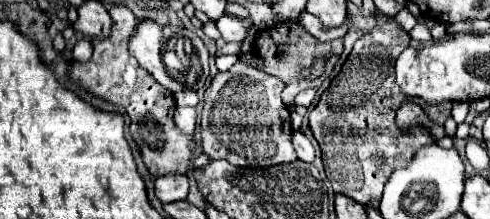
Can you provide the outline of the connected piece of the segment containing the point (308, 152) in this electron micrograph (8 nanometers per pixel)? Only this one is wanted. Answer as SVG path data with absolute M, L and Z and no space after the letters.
M299 130L293 134L293 146L295 146L295 152L297 152L299 160L303 160L303 162L313 162L313 158L315 158L313 144L311 144L309 138L307 138L305 134L301 134Z

